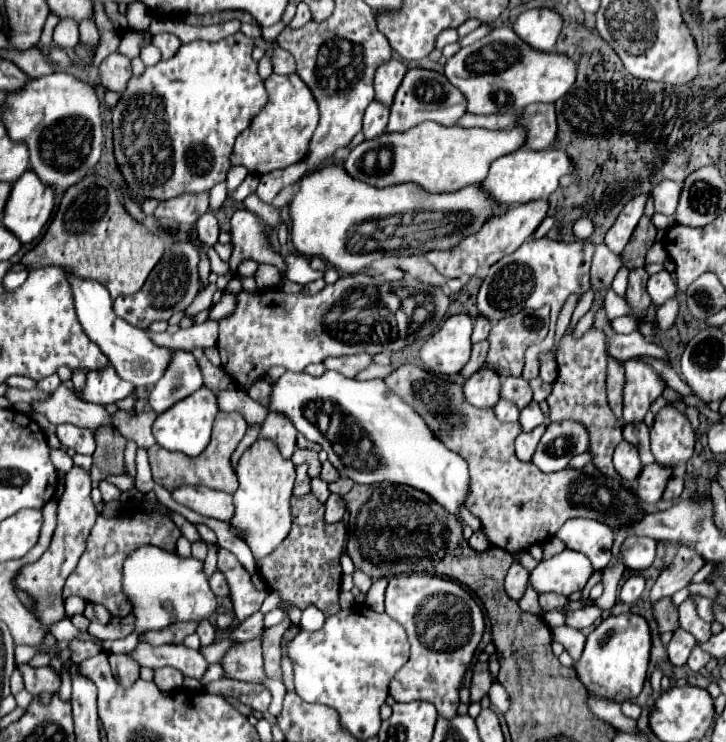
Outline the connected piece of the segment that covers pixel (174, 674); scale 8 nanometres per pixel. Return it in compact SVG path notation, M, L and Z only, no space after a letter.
M156 668L154 670L154 682L162 688L162 690L174 690L182 686L182 674L176 668Z

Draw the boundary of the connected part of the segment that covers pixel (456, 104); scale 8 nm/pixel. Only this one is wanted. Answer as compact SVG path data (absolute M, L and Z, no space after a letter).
M412 68L406 72L396 96L394 104L390 108L390 122L388 122L388 132L406 132L412 126L418 126L426 120L444 124L444 126L454 126L458 120L466 114L468 100L464 94L444 78L444 74L434 72L434 70L424 70L424 68Z

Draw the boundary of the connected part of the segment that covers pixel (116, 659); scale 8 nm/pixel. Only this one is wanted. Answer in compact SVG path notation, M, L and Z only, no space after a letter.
M110 654L110 668L122 686L132 686L138 680L140 666L136 666L136 662L132 662L132 658L126 654Z

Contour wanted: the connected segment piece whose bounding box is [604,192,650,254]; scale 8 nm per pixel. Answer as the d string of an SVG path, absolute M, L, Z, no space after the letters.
M648 192L634 196L634 198L624 206L624 210L618 214L614 226L608 230L606 240L604 240L606 246L608 246L612 252L620 254L620 252L624 250L624 246L628 244L628 240L630 240L630 236L632 236L636 224L638 224L638 220L640 220L642 214L644 214L644 206L646 206L648 196L650 196Z

